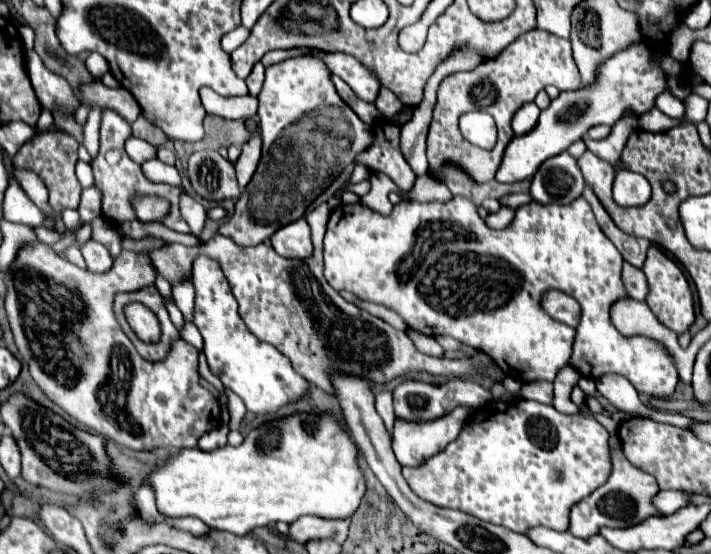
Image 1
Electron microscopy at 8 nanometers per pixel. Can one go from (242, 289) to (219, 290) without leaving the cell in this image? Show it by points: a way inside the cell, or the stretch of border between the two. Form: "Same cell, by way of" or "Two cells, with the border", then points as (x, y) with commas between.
Two cells, with the border (218, 263), (222, 267), (222, 272), (227, 278), (234, 298), (237, 300), (240, 317)

